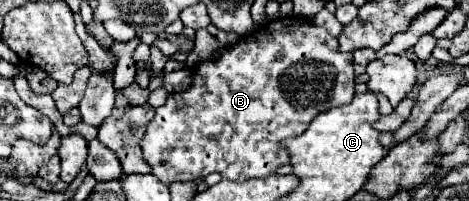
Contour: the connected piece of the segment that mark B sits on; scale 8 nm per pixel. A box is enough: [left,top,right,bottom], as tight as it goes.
[141,17,355,185]

